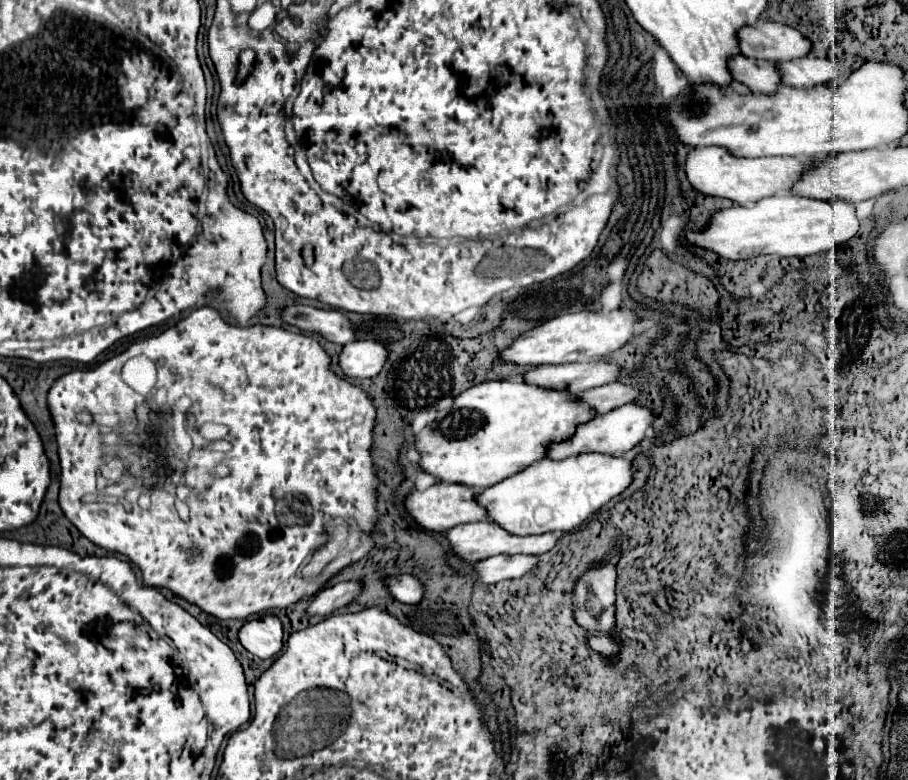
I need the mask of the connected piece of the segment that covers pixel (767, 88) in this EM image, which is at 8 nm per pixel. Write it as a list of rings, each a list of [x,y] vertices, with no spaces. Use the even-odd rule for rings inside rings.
[[[736,56],[730,62],[730,70],[734,74],[734,80],[746,84],[758,96],[776,94],[778,86],[782,84],[780,70],[776,68],[776,64],[770,64],[770,62]]]

